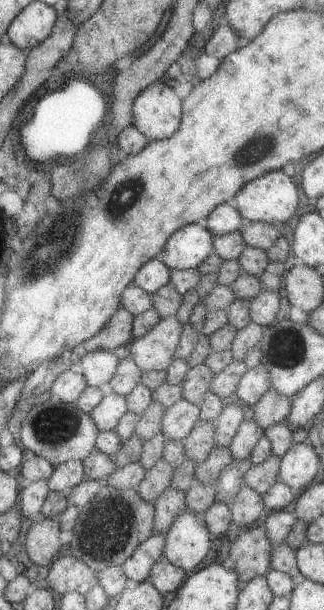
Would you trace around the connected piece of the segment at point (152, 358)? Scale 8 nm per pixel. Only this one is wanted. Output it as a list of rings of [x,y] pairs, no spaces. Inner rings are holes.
[[[174,315],[161,318],[146,334],[130,341],[129,356],[141,371],[165,371],[172,362],[182,325]]]

